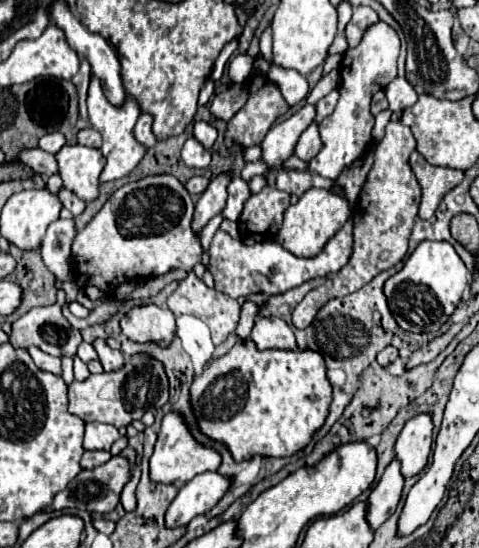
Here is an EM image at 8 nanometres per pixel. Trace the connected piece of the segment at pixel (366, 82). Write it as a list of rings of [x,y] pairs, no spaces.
[[[377,21],[373,27],[369,27],[369,31],[365,31],[361,43],[355,49],[347,49],[343,53],[339,65],[341,73],[339,101],[335,111],[319,123],[323,147],[317,153],[317,157],[309,161],[309,171],[335,179],[347,165],[351,165],[367,151],[367,147],[371,145],[371,129],[373,129],[373,115],[369,113],[369,103],[377,91],[385,89],[385,85],[393,77],[397,77],[399,47],[401,41],[397,31],[391,25]]]

